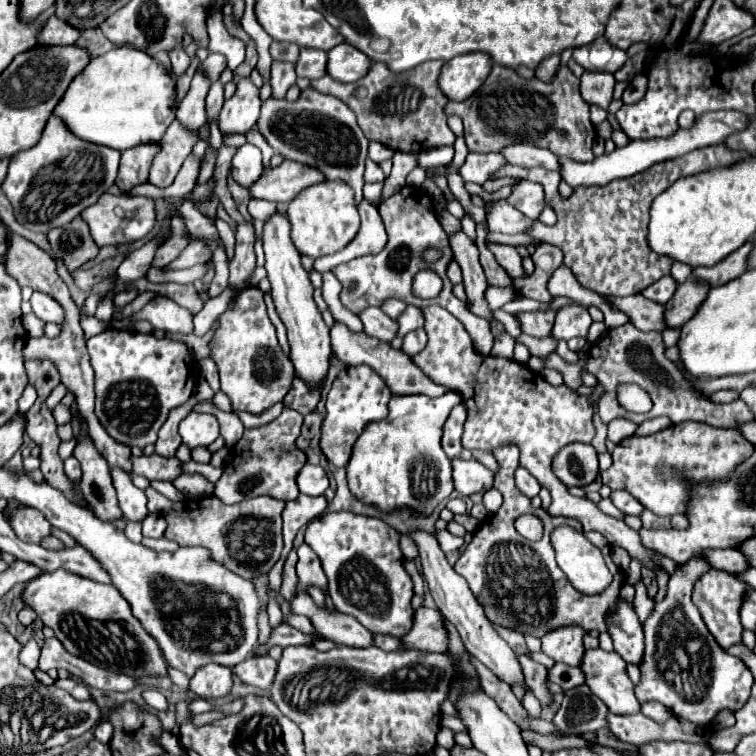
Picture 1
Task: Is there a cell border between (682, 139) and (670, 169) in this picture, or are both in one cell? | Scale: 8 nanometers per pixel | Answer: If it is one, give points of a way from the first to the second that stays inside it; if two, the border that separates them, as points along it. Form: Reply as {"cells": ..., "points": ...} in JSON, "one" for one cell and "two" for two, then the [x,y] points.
{"cells":"two","points":[[617,179],[626,179],[626,177],[634,176],[635,174],[647,171],[650,167],[654,167],[656,163],[680,158],[693,150],[722,144]]}

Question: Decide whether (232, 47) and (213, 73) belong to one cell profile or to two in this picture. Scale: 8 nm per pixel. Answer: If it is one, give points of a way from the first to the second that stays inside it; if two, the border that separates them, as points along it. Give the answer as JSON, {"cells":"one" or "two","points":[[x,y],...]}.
{"cells":"two","points":[[200,62],[204,62],[207,59],[207,56],[209,56],[209,53],[217,53],[225,56],[225,58],[227,59],[227,67]]}

